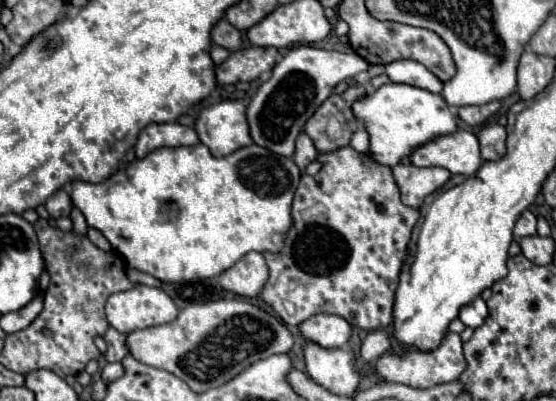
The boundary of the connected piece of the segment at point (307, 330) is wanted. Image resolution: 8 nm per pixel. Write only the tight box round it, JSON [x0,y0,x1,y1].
[300,314,352,348]

